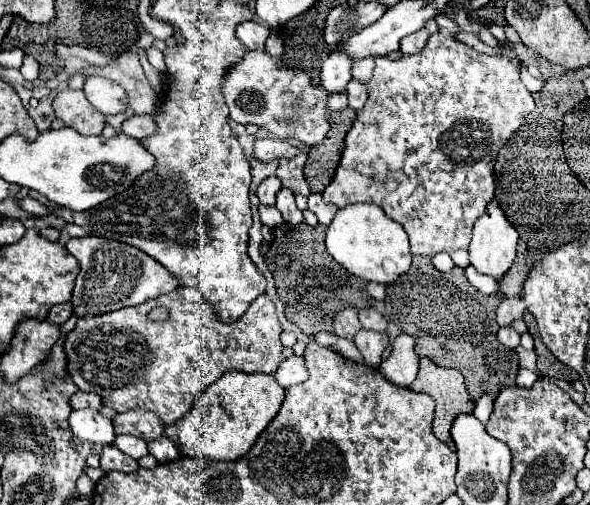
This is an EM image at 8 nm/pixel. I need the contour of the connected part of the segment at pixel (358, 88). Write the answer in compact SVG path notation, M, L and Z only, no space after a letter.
M352 79L346 89L348 89L348 107L354 109L354 111L360 111L364 107L366 97L368 97L366 85L362 85L362 83L358 83L358 81Z

